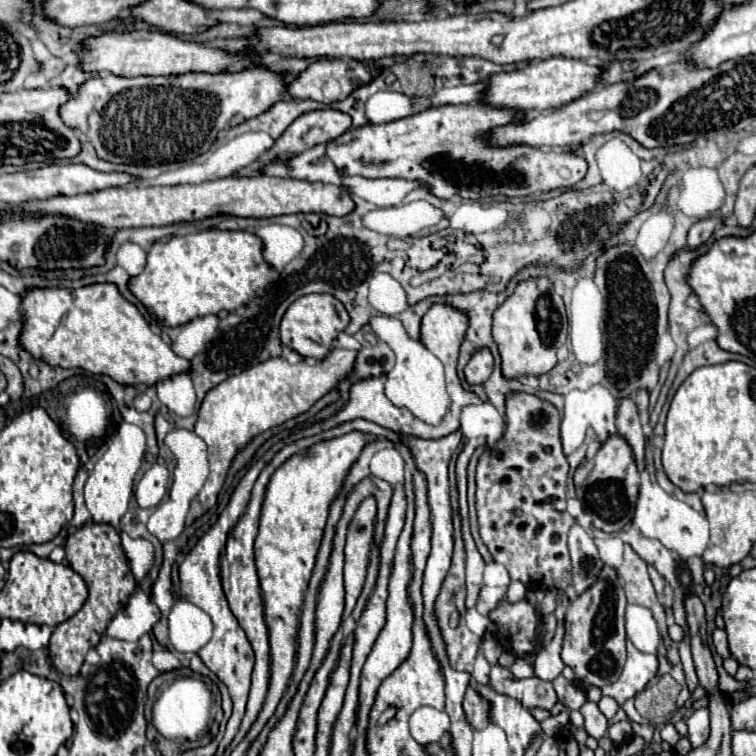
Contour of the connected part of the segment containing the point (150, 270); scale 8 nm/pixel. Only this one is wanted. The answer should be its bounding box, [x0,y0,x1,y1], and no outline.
[128,230,278,328]

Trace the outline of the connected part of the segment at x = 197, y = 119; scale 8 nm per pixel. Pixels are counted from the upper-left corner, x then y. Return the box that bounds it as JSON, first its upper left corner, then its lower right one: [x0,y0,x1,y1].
[60,66,294,166]

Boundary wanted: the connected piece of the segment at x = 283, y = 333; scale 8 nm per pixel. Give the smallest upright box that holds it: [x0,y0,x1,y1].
[280,294,350,360]

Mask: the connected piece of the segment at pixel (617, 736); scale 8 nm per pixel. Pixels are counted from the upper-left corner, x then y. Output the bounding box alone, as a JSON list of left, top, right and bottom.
[608,720,632,746]

